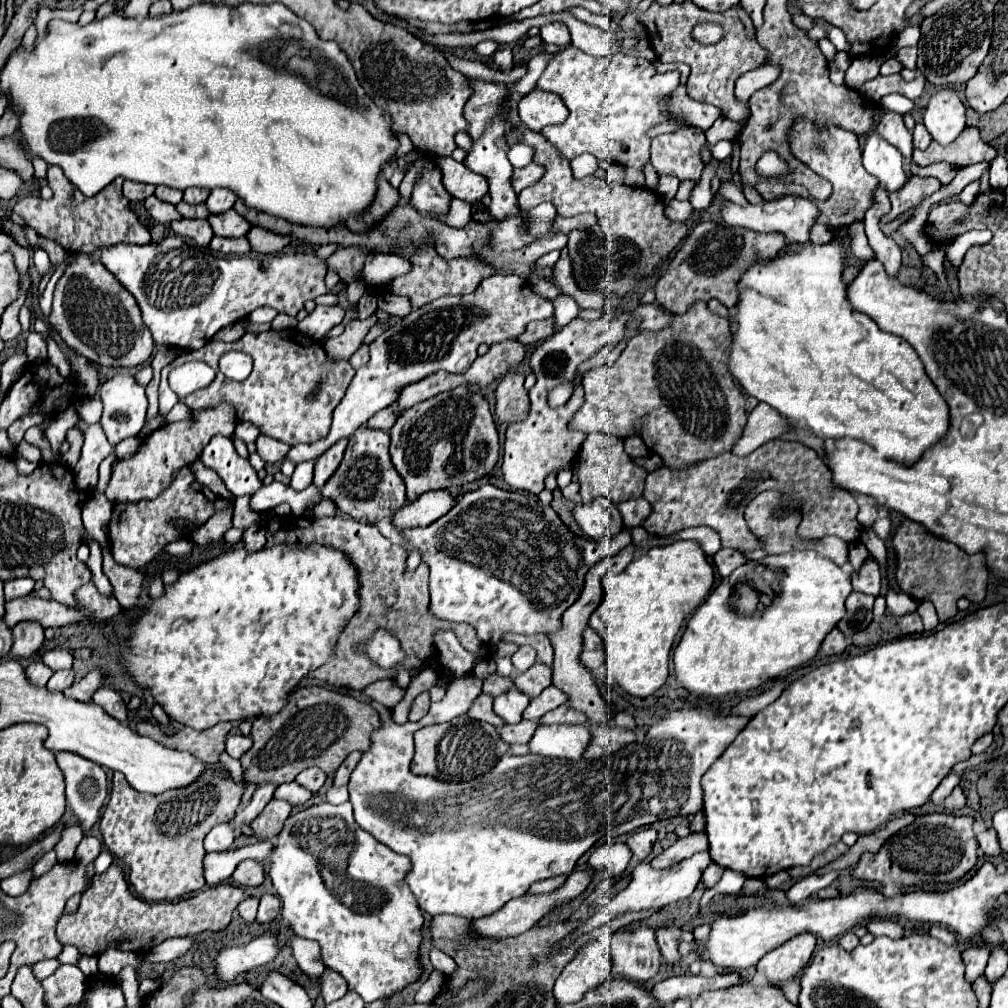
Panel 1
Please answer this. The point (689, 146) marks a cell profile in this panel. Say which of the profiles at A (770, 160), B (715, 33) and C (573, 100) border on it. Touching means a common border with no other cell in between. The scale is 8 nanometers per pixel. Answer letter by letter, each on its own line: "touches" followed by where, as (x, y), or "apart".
A: apart
B: apart
C: touches (650, 151)

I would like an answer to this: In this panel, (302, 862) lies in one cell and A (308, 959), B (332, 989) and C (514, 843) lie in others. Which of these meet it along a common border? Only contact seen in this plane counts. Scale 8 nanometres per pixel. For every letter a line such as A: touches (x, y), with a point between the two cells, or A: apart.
A: touches (318, 946)
B: touches (339, 975)
C: touches (389, 849)

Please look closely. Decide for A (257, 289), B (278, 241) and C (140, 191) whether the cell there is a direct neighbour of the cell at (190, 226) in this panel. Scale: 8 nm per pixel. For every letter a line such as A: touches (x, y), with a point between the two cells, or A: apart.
A: touches (178, 235)
B: apart
C: apart

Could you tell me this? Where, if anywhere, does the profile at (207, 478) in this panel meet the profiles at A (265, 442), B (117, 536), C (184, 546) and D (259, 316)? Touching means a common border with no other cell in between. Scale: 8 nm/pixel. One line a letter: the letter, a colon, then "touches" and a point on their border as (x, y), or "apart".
A: apart
B: touches (205, 485)
C: apart
D: apart

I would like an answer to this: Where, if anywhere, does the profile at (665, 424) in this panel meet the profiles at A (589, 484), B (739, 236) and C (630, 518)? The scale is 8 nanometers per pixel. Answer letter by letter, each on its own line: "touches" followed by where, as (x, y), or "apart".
A: touches (606, 434)
B: touches (689, 307)
C: apart

